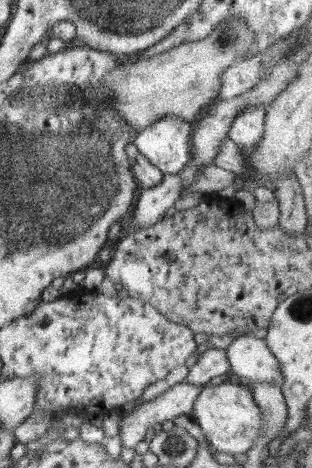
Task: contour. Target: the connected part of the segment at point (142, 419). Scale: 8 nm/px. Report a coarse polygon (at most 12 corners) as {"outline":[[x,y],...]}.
{"outline":[[176,383],[122,413],[121,446],[136,448],[156,424],[190,415],[204,388]]}

